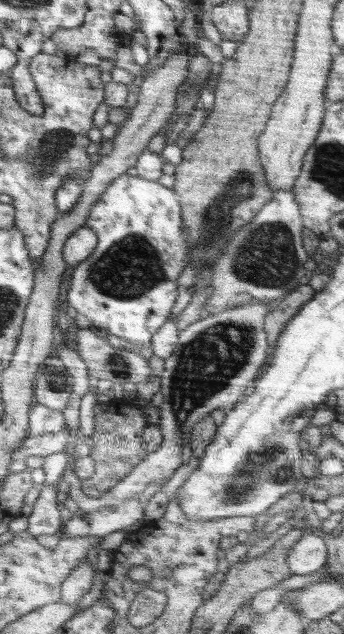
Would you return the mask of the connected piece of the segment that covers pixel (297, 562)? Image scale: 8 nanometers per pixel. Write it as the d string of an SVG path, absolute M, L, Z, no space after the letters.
M304 534L289 550L288 565L291 575L308 576L316 573L327 562L327 546L322 535Z

